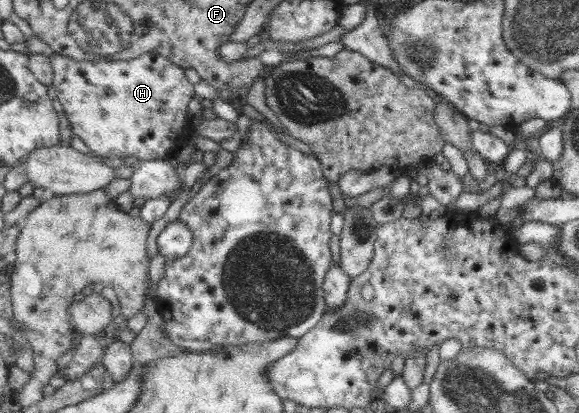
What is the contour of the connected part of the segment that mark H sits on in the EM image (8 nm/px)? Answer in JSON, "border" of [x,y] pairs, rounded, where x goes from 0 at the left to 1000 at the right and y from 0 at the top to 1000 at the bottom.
{"border":[[[85,121],[78,133],[86,143],[92,165],[90,206],[97,215],[97,237],[109,257],[128,324],[161,375],[206,385],[214,378],[233,378],[244,390],[288,385],[295,368],[323,349],[339,322],[335,295],[325,288],[337,208],[323,194],[320,169],[292,145],[292,138],[261,126],[226,145],[181,148],[166,128],[145,145],[133,145]]]}

